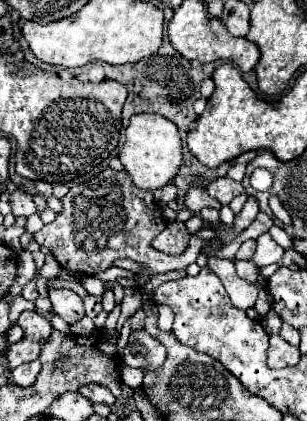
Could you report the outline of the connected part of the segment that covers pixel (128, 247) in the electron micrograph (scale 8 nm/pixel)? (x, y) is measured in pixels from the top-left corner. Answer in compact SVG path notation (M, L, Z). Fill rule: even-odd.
M105 165L97 167L95 171L91 171L91 179L73 185L69 193L61 199L61 203L63 209L55 217L55 221L47 223L33 237L39 245L47 247L55 255L61 267L71 271L93 275L109 269L117 257L129 257L149 267L147 271L137 275L143 285L149 281L149 277L157 273L185 269L191 263L195 263L197 253L201 253L205 247L205 241L193 235L187 251L183 251L180 255L165 255L161 251L153 251L151 241L163 231L165 219L161 207L155 207L153 193L135 187L127 171L115 171ZM147 219L161 219L161 221L153 223Z

